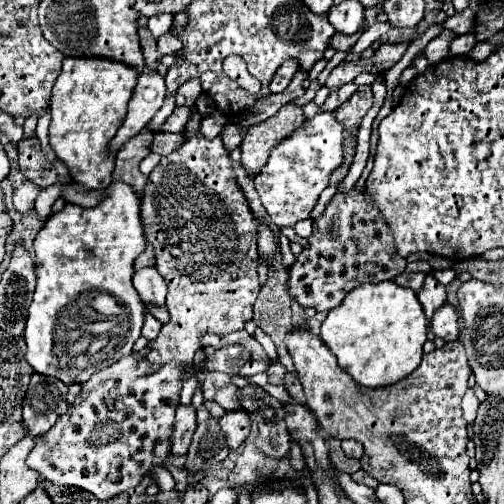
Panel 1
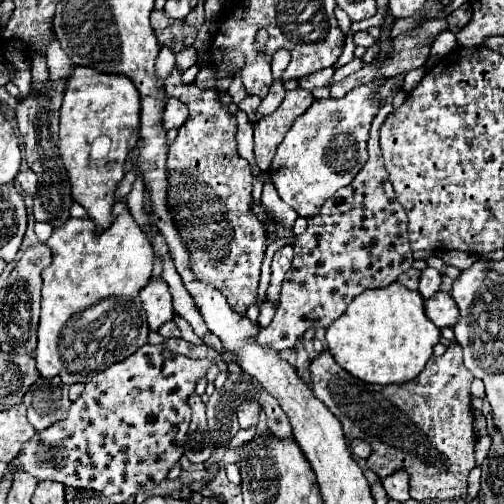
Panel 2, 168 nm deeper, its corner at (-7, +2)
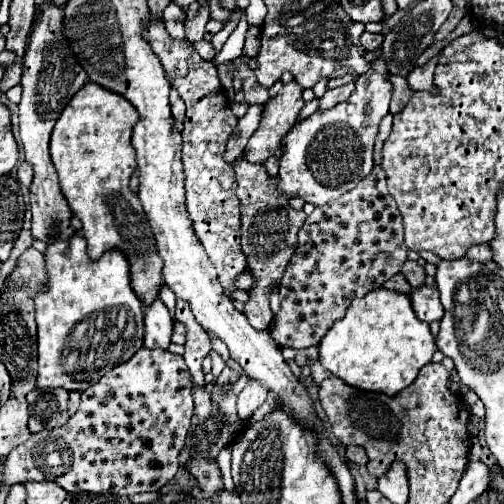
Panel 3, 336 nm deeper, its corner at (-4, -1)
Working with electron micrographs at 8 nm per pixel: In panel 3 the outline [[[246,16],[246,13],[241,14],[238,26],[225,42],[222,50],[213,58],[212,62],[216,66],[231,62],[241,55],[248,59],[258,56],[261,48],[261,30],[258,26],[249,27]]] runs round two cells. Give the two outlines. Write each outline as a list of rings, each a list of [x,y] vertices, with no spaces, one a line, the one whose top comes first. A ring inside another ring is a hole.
[[[246,13],[241,14],[238,26],[225,42],[222,50],[216,54],[215,58],[213,58],[212,62],[216,66],[231,62],[233,59],[237,59],[237,57],[243,55],[242,51],[244,48],[245,35],[247,35],[247,30],[250,29],[247,24],[246,16]]]
[[[252,26],[247,30],[243,48],[243,55],[248,59],[255,58],[259,54],[261,48],[261,30],[258,26]]]

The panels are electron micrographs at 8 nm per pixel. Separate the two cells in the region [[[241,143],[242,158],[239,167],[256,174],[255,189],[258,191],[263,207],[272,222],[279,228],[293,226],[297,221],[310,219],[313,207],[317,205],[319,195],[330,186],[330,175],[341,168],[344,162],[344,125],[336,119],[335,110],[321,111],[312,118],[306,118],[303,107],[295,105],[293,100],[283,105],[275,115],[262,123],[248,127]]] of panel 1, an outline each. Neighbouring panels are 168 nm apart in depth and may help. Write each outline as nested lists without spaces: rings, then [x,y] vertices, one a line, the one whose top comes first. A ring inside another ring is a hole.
[[[292,100],[269,119],[248,127],[240,145],[242,158],[239,167],[254,174],[261,171],[267,164],[271,149],[286,136],[292,135],[305,119],[303,107],[295,105]]]
[[[335,110],[321,111],[306,118],[301,127],[277,143],[270,151],[267,164],[254,177],[263,207],[279,228],[310,219],[319,195],[330,186],[330,175],[344,162],[344,125],[336,119]]]

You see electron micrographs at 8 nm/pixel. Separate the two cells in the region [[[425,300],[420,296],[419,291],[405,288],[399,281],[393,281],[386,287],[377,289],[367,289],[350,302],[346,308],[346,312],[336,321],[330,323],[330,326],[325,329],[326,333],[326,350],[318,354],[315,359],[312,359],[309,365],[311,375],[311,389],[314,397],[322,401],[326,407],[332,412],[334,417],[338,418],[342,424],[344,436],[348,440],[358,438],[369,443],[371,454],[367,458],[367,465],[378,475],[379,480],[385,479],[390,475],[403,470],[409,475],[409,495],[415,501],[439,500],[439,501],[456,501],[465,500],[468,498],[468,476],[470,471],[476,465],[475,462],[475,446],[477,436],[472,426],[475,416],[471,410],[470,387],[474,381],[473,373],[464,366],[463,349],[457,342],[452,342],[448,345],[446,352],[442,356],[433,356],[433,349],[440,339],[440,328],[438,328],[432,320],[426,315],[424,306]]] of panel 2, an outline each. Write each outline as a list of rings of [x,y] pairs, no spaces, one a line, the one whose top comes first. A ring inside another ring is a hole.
[[[399,281],[386,287],[367,289],[350,302],[346,312],[325,329],[326,346],[336,363],[365,383],[390,385],[407,383],[424,370],[440,339],[440,328],[426,315],[425,300],[419,291],[405,288]]]
[[[457,342],[448,345],[442,356],[432,356],[417,377],[401,384],[378,385],[365,383],[350,375],[336,363],[328,350],[322,351],[309,365],[311,389],[314,397],[322,401],[342,424],[348,440],[358,438],[369,443],[371,454],[367,465],[379,480],[403,470],[409,475],[409,495],[415,501],[456,501],[468,498],[468,476],[476,465],[477,436],[472,426],[475,416],[471,410],[470,387],[473,373],[464,366],[463,349]]]

